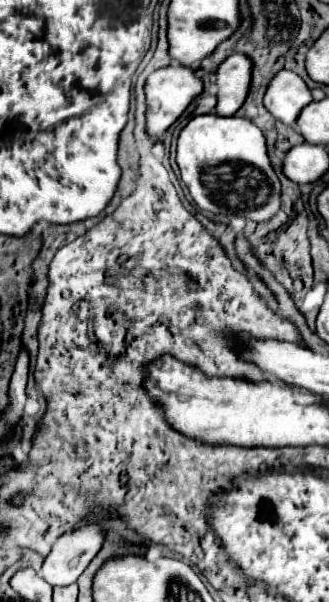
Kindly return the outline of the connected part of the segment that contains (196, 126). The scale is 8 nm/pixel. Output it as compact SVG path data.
M201 114L193 116L181 130L177 142L177 164L191 198L211 214L239 214L263 222L281 206L281 184L269 162L263 132L239 116Z

